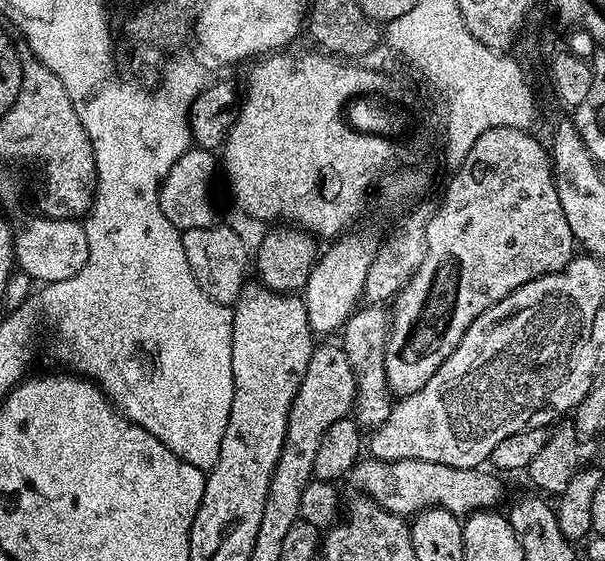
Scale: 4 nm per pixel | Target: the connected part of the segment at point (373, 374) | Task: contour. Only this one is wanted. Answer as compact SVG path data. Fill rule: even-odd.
M364 304L352 311L342 327L342 345L346 352L346 360L350 360L356 377L354 421L357 426L368 432L374 432L379 426L386 424L386 416L390 416L394 405L394 395L388 388L384 367L384 343L389 325L390 310L387 305Z

